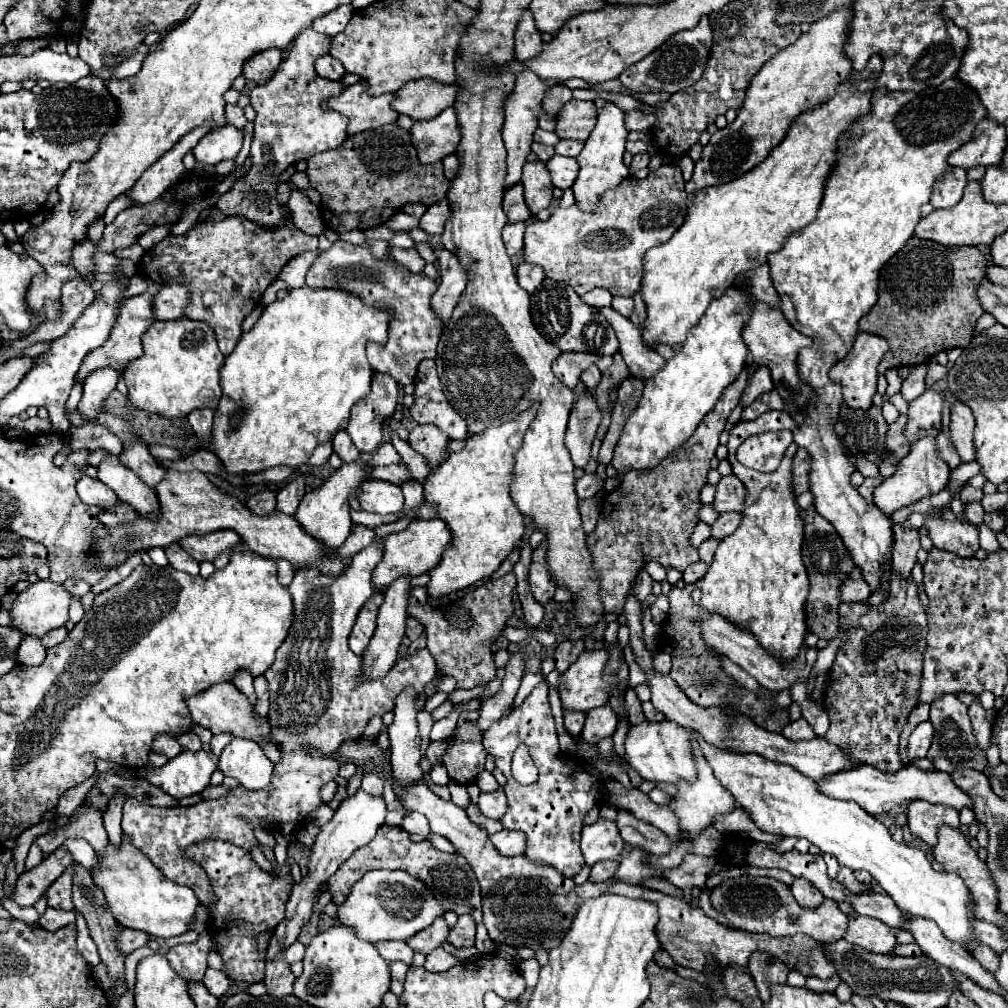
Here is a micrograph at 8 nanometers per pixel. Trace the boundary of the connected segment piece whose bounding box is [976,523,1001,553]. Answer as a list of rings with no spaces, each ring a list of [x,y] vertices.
[[[984,523],[976,526],[979,531],[979,544],[988,553],[997,552],[1001,546],[997,541],[996,534]]]

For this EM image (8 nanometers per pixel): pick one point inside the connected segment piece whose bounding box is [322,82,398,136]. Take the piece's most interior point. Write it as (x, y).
(364, 112)

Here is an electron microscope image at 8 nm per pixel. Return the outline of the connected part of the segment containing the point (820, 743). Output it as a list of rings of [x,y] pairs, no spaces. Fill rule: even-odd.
[[[628,596],[626,606],[624,606],[624,616],[628,618],[628,628],[630,628],[630,646],[634,650],[636,662],[646,670],[648,674],[648,686],[652,690],[652,704],[656,710],[660,710],[668,720],[674,720],[676,724],[680,724],[682,728],[694,730],[698,732],[706,742],[724,748],[724,750],[734,750],[734,752],[754,752],[764,756],[766,760],[778,762],[778,764],[786,764],[792,766],[794,770],[798,770],[800,774],[820,780],[826,774],[834,774],[838,770],[846,770],[852,764],[858,764],[856,760],[850,760],[846,754],[842,754],[842,750],[838,750],[838,746],[826,742],[824,738],[814,738],[810,742],[792,742],[788,738],[784,738],[782,734],[774,734],[768,732],[760,726],[756,726],[748,716],[744,714],[726,714],[720,708],[702,708],[694,702],[690,702],[686,698],[686,694],[682,694],[682,690],[678,690],[676,682],[670,676],[662,676],[662,674],[654,674],[652,670],[652,654],[644,648],[642,642],[642,622],[640,622],[640,602],[634,596]]]

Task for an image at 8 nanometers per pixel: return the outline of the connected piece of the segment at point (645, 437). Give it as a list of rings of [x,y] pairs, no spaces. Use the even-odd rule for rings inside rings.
[[[730,288],[722,298],[710,302],[704,316],[690,330],[682,350],[654,378],[646,380],[642,400],[624,424],[614,450],[612,466],[616,472],[652,470],[692,436],[698,422],[714,408],[722,390],[730,380],[734,382],[746,364],[748,348],[742,342],[742,326],[748,316],[748,296],[738,288]]]

